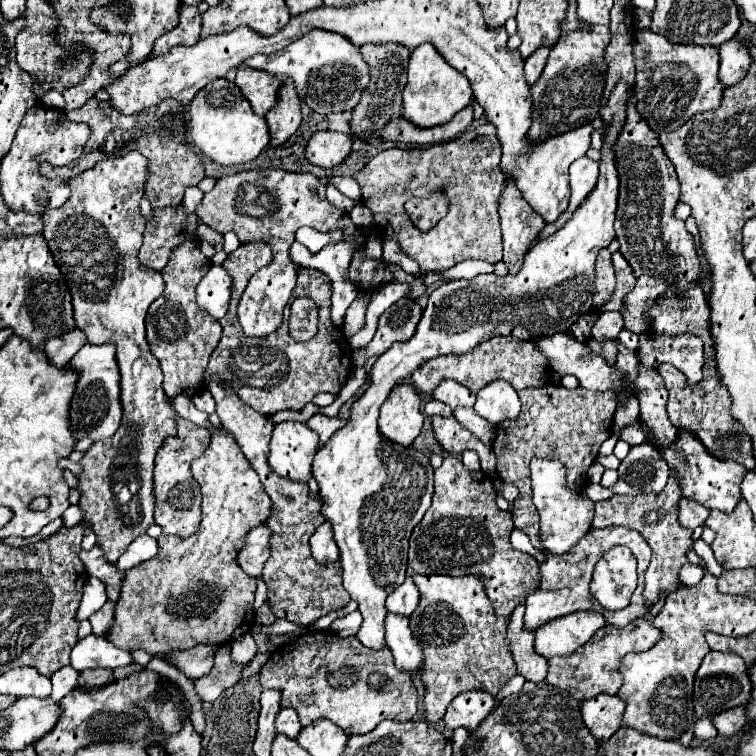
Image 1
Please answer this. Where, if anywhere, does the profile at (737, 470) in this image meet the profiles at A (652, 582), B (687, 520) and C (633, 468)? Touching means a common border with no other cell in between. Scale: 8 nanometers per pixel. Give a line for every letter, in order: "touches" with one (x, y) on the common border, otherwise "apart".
A: touches (677, 482)
B: touches (696, 501)
C: touches (663, 459)

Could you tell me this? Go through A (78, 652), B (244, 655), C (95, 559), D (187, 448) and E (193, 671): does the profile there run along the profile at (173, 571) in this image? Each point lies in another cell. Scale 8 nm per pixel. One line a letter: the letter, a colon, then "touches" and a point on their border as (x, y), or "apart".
A: touches (116, 645)
B: touches (240, 637)
C: touches (120, 588)
D: touches (200, 494)
E: touches (193, 646)

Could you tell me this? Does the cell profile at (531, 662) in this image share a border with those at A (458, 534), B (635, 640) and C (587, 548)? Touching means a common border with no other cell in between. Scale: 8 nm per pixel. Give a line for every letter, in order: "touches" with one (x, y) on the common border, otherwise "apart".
A: touches (515, 607)
B: touches (547, 670)
C: touches (523, 620)

